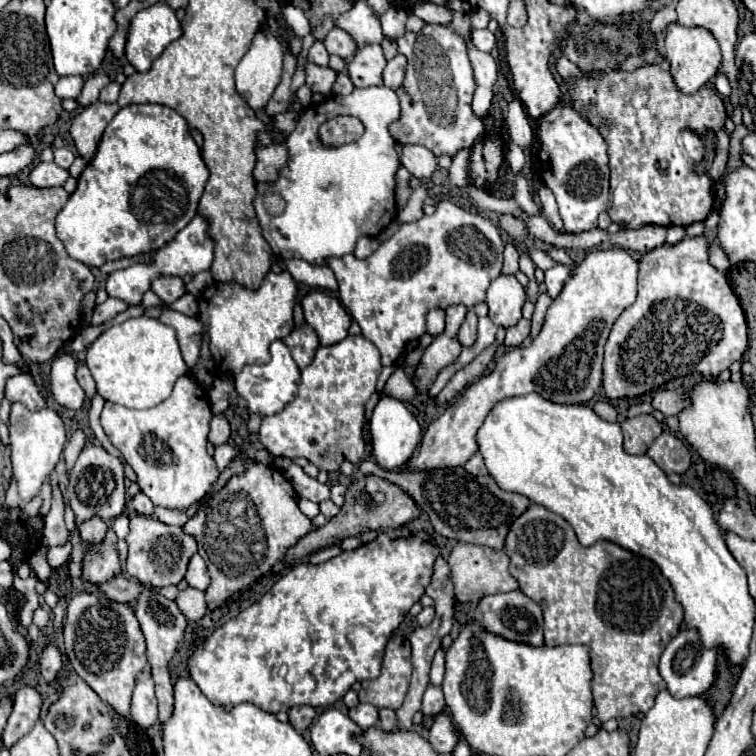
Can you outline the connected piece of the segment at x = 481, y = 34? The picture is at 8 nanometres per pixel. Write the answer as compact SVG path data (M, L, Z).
M482 28L482 30L472 32L472 44L482 52L490 52L496 46L496 38L488 28Z

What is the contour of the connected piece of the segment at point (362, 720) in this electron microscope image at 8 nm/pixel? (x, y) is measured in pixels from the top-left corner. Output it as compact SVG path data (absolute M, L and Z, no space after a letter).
M358 704L348 712L348 716L360 726L360 728L370 728L372 724L378 724L378 708L372 704Z

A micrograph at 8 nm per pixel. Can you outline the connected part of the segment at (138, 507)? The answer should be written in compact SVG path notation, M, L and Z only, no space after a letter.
M138 492L132 500L130 500L132 508L138 512L138 514L144 514L144 516L150 516L152 510L154 510L154 504L150 502L150 498L144 494L144 492Z

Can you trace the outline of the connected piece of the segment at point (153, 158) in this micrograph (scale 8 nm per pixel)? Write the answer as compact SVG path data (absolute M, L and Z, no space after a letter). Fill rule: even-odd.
M162 104L126 106L106 126L96 156L80 174L76 190L56 216L56 234L68 254L86 266L102 266L110 260L154 252L156 238L150 236L150 228L162 226L170 232L168 236L180 232L196 216L206 180L208 168L200 156L200 148L192 140L186 120L176 110Z

